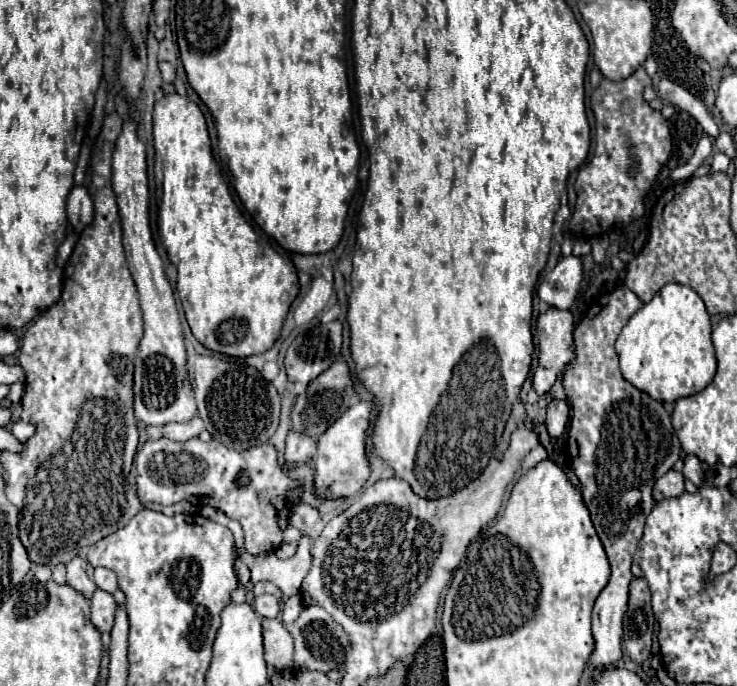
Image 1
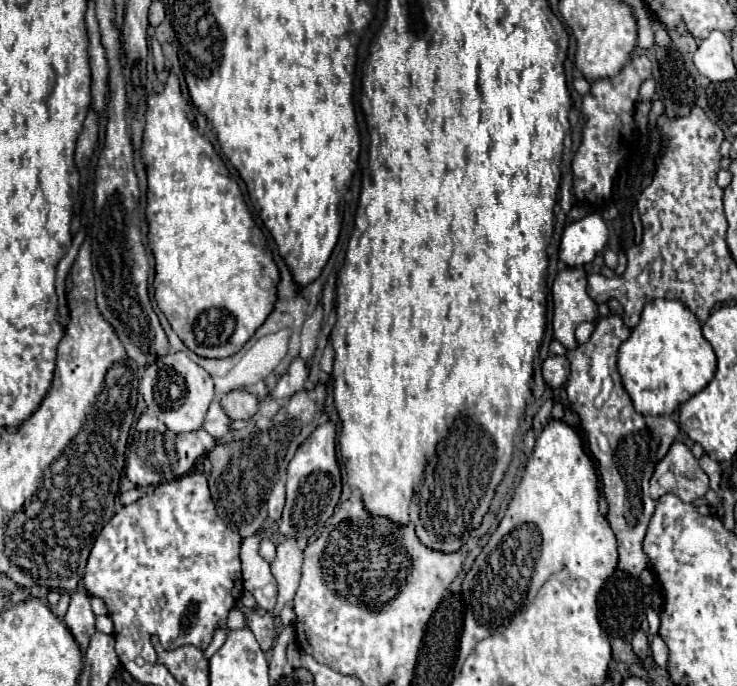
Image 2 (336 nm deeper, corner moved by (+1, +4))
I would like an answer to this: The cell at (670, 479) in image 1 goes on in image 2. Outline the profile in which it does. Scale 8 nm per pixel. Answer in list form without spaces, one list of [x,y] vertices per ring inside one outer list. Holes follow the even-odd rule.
[[[674,441],[664,459],[656,465],[650,479],[650,497],[658,499],[666,493],[678,495],[684,503],[694,503],[708,491],[708,475],[700,469],[692,451]]]

